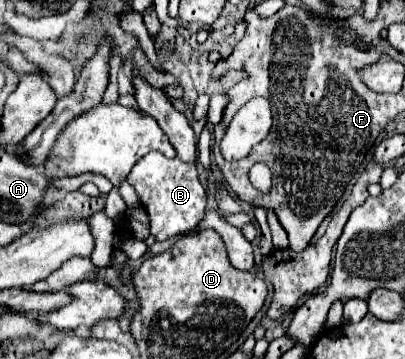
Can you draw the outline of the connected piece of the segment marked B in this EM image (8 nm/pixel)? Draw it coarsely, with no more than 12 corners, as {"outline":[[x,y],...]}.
{"outline":[[145,156],[127,182],[157,242],[195,230],[207,196],[195,164]]}

